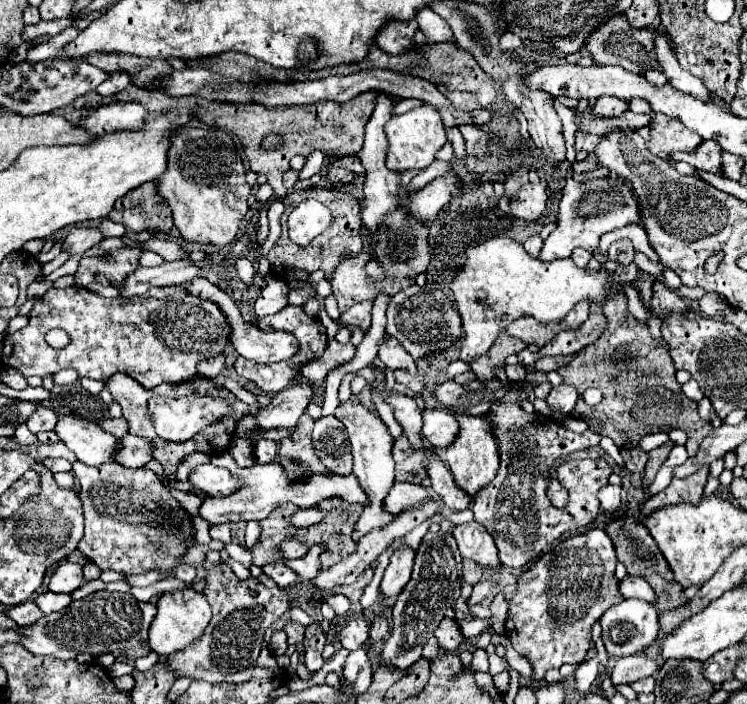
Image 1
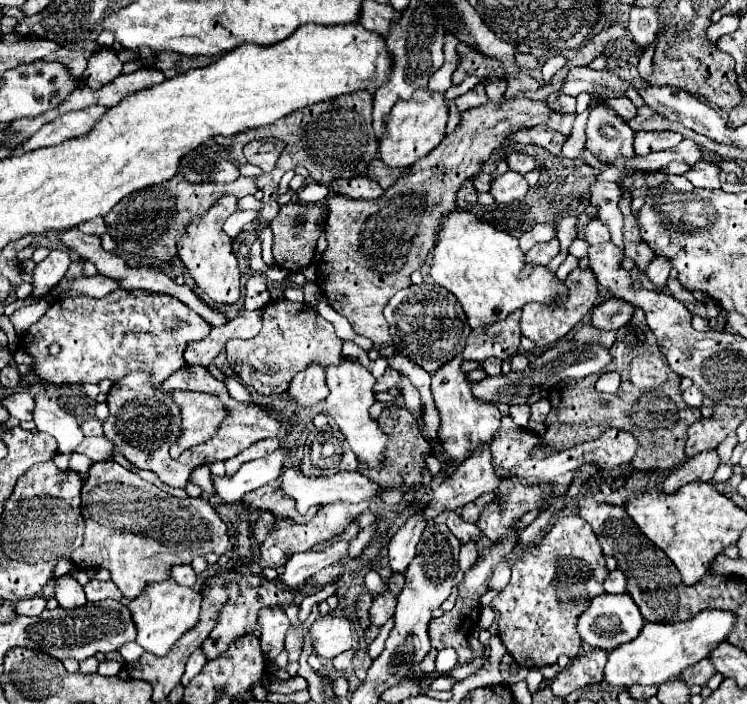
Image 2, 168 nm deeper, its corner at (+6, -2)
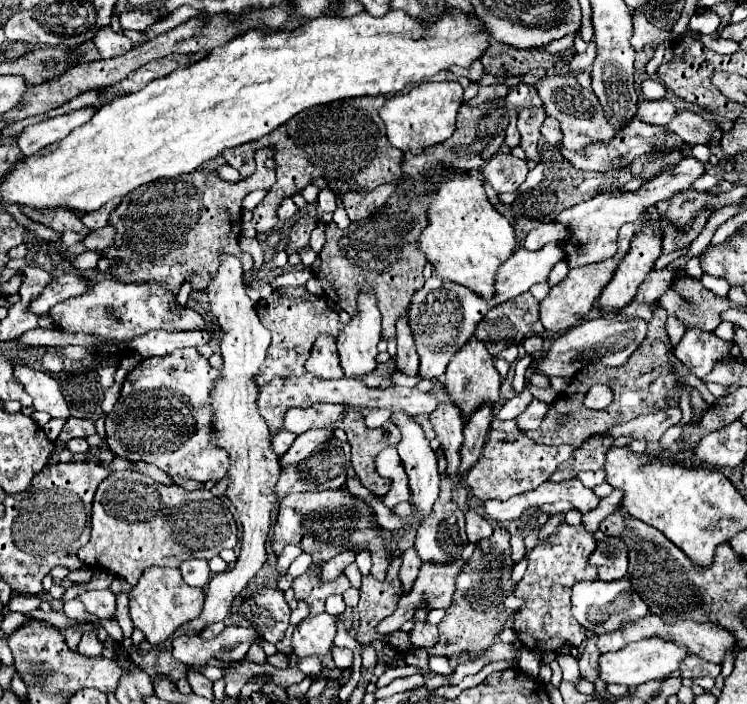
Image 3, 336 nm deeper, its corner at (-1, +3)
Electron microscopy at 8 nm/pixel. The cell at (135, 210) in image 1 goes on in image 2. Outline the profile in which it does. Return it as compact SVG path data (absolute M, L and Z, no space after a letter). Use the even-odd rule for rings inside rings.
M183 175L171 179L167 183L147 187L143 191L135 191L121 199L113 211L105 217L107 231L117 241L117 251L153 257L161 263L171 263L177 257L177 237L183 235L185 227L197 217L203 215L211 205L217 203L223 195L245 197L255 195L257 183L255 177L239 177L229 185L215 185L215 183L189 183Z

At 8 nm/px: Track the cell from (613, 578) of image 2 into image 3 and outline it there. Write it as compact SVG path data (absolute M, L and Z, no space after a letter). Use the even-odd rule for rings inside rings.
M610 536L608 542L598 544L598 548L592 552L590 564L594 564L598 568L598 578L600 580L606 580L606 582L620 580L628 572L628 558L626 558L626 554L628 554L626 544L620 538Z

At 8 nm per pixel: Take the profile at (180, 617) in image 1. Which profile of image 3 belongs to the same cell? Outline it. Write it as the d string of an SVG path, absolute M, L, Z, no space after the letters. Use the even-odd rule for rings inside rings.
M148 568L130 592L130 618L134 628L142 630L146 640L154 646L164 644L182 624L198 618L204 606L204 590L192 588L182 580L176 568Z

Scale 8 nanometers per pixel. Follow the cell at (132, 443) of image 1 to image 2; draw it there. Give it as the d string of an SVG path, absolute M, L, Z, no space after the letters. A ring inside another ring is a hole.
M85 437L75 449L75 453L83 453L93 461L99 461L99 459L107 459L113 453L113 449L111 449L111 443L105 443L105 437L95 437L95 439Z

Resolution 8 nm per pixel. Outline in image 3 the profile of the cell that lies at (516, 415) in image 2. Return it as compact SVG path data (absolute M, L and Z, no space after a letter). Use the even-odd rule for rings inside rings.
M526 386L520 394L516 394L512 400L508 400L502 408L500 408L500 412L498 412L498 418L500 420L510 420L510 418L518 418L526 408L528 408L528 404L532 402L532 394L530 394L530 388Z

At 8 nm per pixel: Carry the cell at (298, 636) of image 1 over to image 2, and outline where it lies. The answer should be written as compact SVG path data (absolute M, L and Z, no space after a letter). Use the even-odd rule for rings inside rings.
M263 607L259 611L261 627L261 649L269 659L275 659L283 651L285 633L289 629L289 619L281 607Z

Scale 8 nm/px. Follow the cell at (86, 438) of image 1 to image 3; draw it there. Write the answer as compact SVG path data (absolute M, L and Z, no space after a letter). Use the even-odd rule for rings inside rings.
M16 366L14 368L14 378L24 384L26 392L36 400L36 410L50 414L50 418L62 418L68 420L70 408L68 402L64 400L58 382L50 376L50 374L40 374L38 378L38 370L32 370L28 366Z

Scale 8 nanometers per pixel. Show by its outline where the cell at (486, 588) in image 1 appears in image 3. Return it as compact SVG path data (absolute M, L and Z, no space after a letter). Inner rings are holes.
M512 536L512 562L518 564L522 558L524 558L524 540L520 536Z

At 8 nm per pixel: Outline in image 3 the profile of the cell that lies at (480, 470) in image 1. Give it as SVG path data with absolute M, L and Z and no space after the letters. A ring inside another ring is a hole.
M474 336L466 342L466 346L462 346L462 350L458 350L458 354L452 358L452 362L444 374L444 388L446 388L448 396L452 398L452 402L460 408L460 414L464 420L470 418L486 402L498 402L500 384L502 384L502 380L494 368L492 356L484 348L484 344L478 342L478 338L474 338Z

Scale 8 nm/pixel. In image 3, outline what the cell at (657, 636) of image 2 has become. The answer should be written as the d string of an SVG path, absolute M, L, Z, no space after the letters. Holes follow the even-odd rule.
M652 636L652 638L644 638L638 642L630 642L628 646L624 646L618 652L610 652L600 656L600 678L606 684L624 684L630 688L636 688L640 684L646 684L650 680L662 680L666 676L670 676L672 672L676 672L682 664L682 660L686 658L688 650L684 646L678 646L676 642Z

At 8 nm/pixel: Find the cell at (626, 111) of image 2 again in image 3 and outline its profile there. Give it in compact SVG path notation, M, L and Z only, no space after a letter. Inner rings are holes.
M642 100L638 104L638 118L642 122L648 122L648 124L658 124L658 126L666 126L676 114L676 108L672 102L668 100Z

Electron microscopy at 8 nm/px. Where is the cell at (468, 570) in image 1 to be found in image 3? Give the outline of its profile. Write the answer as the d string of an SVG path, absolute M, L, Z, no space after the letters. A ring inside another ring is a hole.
M470 510L466 514L466 534L468 534L468 540L476 546L480 540L492 536L492 524L476 510Z

